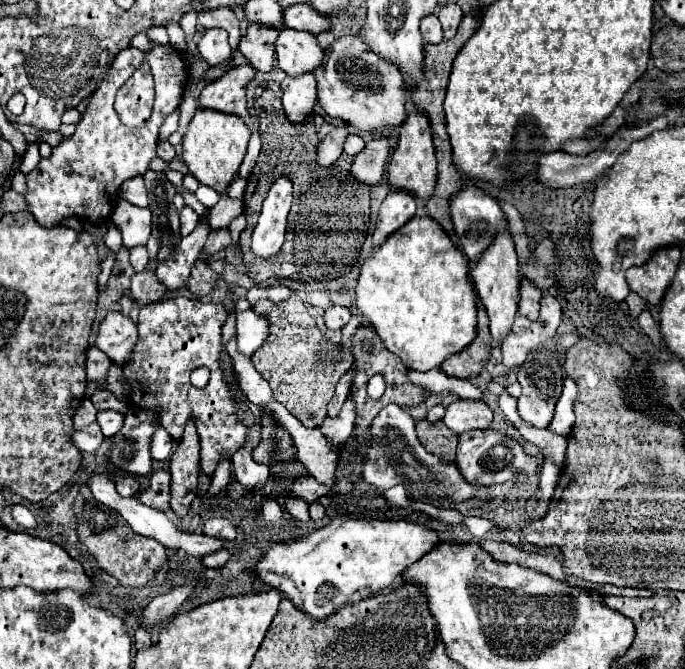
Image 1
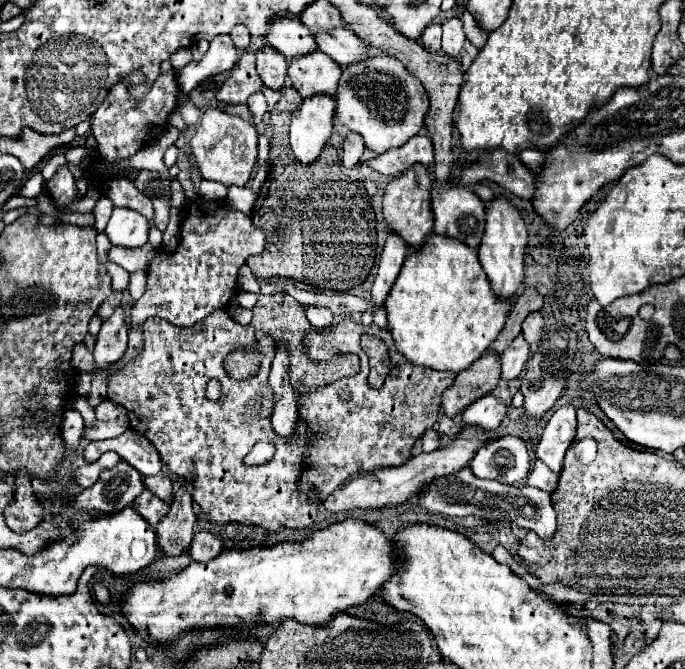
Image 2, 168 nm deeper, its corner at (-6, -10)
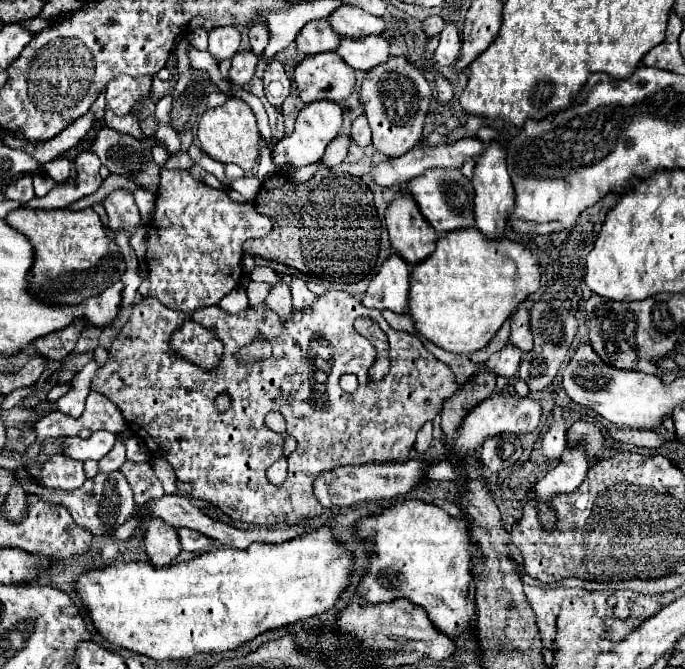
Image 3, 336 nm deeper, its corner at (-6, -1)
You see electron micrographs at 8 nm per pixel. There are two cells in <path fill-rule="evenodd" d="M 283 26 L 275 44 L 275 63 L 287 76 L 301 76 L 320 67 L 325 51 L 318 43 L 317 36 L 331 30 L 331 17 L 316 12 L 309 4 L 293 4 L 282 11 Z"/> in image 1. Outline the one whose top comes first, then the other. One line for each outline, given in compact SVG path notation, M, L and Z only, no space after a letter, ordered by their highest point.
M293 4L282 11L283 26L314 35L331 30L331 17L316 12L309 4Z
M281 27L275 44L275 63L287 76L301 76L320 67L325 51L312 32Z

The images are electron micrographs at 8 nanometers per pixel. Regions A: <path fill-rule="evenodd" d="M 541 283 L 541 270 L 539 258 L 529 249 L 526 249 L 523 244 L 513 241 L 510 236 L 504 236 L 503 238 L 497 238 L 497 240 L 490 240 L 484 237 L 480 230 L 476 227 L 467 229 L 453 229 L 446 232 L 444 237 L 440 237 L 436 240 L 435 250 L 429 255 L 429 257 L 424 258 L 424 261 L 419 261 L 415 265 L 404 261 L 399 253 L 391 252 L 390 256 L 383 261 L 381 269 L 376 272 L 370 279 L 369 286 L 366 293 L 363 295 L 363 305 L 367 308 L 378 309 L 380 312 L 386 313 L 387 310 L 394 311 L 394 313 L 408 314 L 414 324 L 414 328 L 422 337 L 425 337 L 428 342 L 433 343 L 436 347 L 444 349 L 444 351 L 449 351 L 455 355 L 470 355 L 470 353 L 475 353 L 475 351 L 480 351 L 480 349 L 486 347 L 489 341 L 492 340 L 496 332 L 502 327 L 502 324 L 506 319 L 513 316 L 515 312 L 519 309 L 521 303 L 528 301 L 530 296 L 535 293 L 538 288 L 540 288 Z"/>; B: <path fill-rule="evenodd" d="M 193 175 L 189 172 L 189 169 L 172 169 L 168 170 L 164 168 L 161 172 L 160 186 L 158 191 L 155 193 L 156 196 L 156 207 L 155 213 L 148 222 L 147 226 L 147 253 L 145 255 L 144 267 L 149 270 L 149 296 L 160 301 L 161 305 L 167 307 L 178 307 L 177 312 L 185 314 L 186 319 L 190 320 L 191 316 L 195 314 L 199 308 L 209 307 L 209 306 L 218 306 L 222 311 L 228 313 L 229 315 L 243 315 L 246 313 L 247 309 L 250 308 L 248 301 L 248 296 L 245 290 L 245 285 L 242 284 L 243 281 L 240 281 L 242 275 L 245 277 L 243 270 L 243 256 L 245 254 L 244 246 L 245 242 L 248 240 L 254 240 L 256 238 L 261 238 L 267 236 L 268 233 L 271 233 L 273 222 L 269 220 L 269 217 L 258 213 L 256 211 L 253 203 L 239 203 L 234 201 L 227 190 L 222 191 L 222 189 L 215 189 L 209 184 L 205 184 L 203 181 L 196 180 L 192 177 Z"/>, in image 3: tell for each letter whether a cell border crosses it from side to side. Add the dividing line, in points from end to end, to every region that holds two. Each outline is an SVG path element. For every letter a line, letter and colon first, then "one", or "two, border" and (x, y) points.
A: two, border (411, 266), (408, 272), (407, 313)
B: two, border (242, 284), (228, 292), (217, 303), (218, 305)

